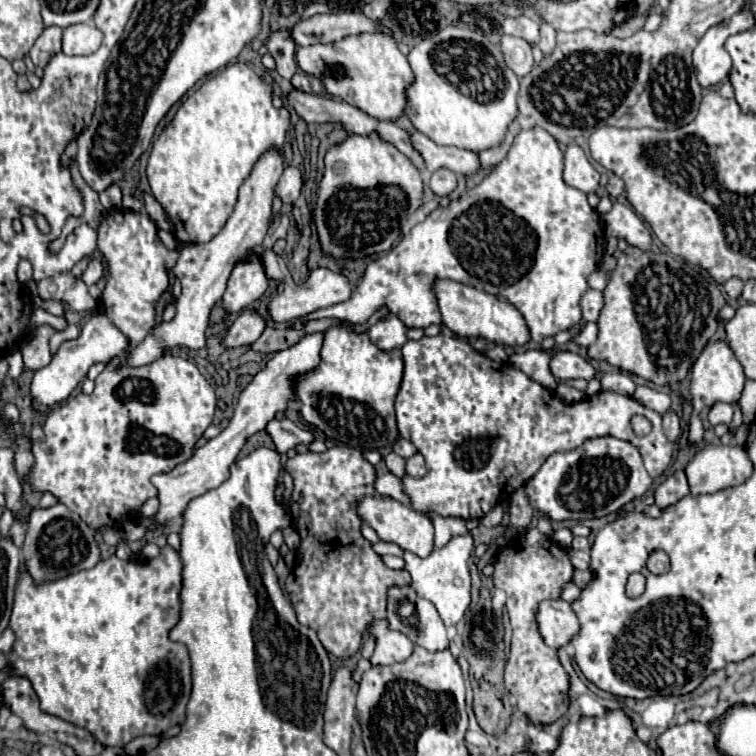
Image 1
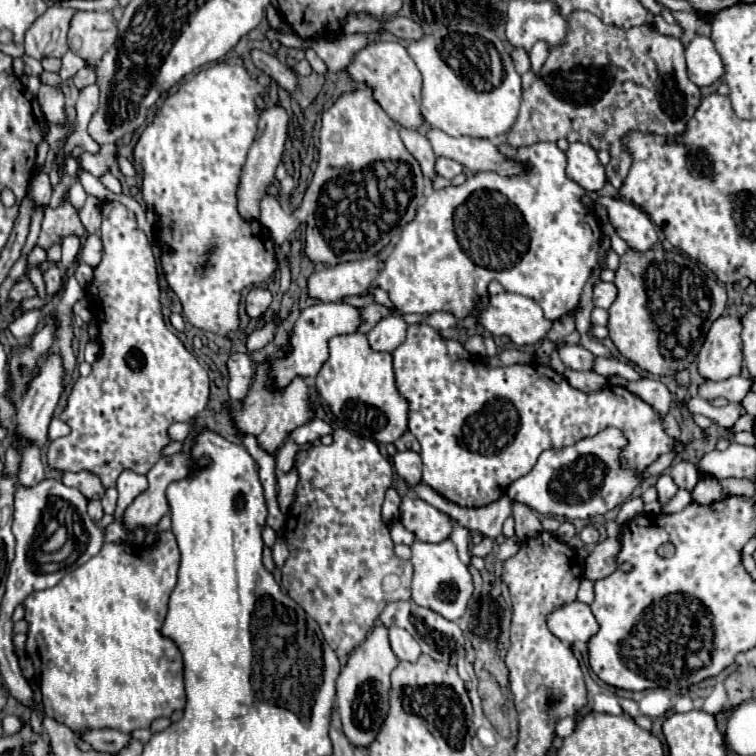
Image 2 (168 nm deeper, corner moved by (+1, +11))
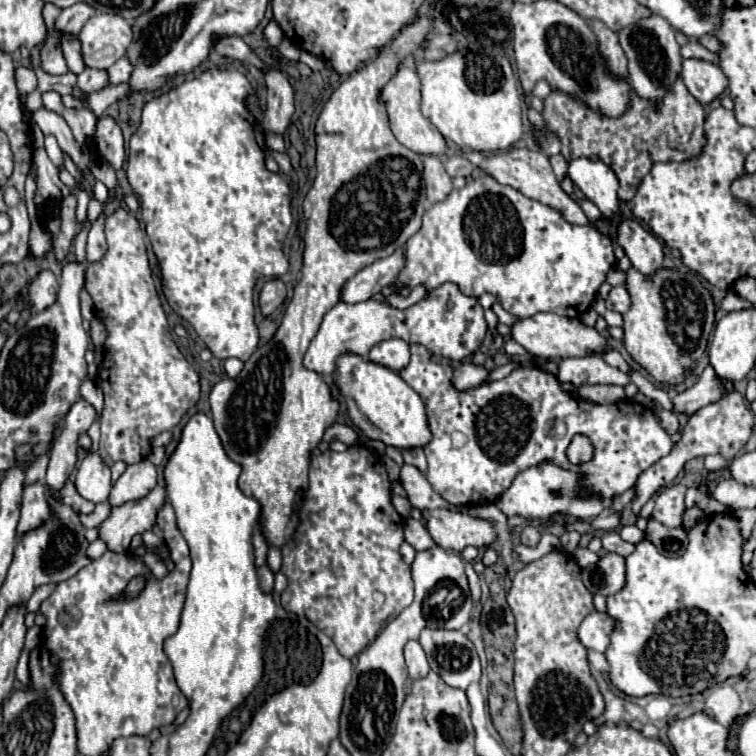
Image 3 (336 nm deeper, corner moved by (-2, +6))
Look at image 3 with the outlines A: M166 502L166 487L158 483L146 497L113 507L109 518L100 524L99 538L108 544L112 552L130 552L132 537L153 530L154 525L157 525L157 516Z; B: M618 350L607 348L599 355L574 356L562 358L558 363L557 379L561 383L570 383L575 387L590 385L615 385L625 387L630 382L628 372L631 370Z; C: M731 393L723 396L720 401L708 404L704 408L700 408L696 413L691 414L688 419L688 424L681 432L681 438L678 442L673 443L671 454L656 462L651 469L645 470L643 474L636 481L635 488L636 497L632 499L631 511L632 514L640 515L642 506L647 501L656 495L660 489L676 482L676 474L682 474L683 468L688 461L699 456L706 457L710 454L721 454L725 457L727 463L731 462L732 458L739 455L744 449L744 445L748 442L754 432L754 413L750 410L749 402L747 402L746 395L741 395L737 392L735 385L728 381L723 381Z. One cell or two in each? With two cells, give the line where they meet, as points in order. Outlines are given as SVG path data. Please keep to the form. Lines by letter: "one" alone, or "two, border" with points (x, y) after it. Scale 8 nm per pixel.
A: one
B: two, border (598, 355), (610, 365), (617, 367), (627, 374)
C: one

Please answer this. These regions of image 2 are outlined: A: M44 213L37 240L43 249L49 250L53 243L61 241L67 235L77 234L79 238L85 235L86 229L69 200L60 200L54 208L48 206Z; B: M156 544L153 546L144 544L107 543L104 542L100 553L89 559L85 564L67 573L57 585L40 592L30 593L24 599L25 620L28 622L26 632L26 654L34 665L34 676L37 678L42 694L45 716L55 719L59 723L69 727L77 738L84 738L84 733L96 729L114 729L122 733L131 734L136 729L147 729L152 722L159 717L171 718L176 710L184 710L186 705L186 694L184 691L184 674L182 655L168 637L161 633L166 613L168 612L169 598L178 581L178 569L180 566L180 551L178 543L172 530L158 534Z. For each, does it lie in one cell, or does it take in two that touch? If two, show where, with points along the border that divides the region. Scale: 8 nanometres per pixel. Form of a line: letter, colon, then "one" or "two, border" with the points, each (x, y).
A: one
B: one

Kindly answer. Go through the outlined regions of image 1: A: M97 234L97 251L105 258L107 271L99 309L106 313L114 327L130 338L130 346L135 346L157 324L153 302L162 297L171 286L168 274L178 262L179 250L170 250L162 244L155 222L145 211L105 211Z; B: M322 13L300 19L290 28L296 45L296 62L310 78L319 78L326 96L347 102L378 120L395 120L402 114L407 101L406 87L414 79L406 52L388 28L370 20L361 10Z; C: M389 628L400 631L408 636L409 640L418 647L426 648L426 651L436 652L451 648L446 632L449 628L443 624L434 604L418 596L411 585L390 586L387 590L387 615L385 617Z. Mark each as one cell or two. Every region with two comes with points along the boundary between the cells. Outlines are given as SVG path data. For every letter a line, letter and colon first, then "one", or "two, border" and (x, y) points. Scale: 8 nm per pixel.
A: one
B: two, border (388, 32), (384, 30), (367, 31), (345, 35), (333, 42), (319, 42), (297, 47)
C: one

